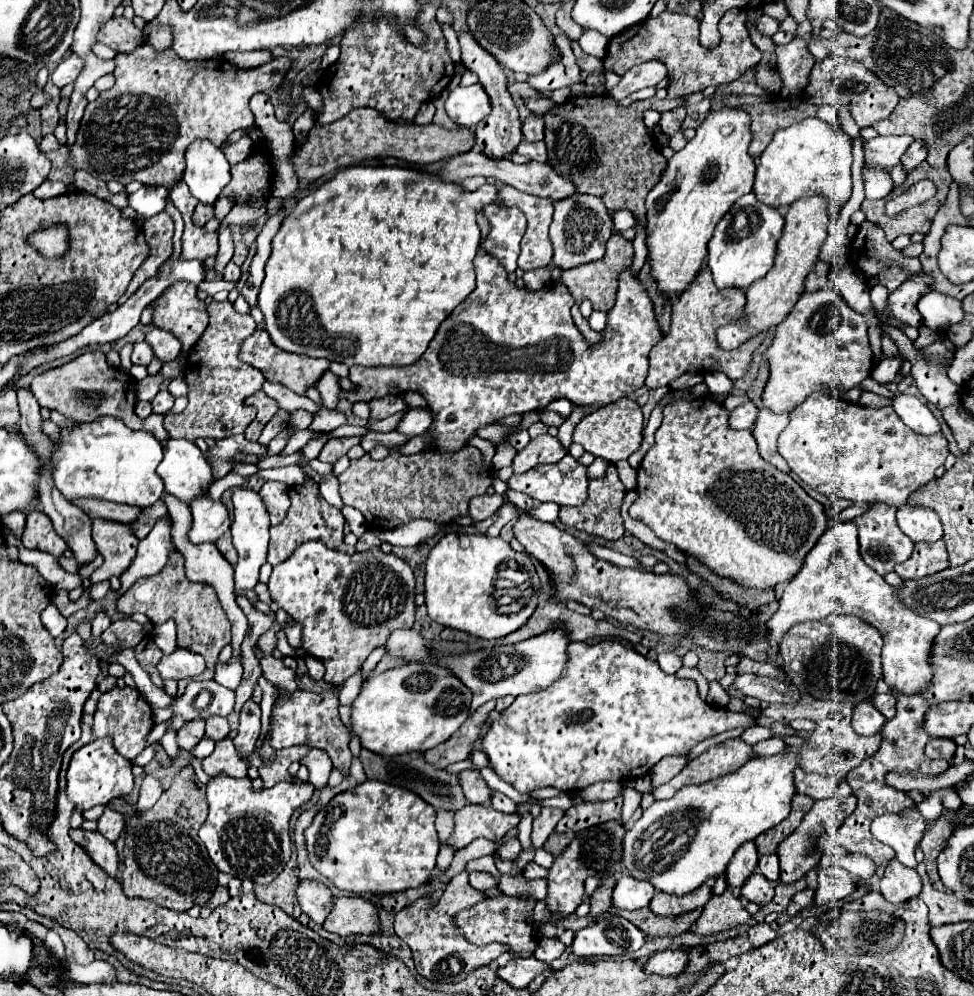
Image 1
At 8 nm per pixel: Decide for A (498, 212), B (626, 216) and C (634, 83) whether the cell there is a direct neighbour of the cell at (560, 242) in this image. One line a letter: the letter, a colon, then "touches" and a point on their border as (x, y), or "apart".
A: apart
B: touches (611, 219)
C: apart

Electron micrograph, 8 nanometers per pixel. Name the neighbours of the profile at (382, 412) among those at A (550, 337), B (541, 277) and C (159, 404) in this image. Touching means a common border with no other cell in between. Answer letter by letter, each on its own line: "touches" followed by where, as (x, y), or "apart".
A: touches (384, 397)
B: apart
C: apart

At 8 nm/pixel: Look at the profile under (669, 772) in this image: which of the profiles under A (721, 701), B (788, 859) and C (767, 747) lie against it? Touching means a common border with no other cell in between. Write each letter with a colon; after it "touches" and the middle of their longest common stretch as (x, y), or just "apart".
A: apart
B: apart
C: apart

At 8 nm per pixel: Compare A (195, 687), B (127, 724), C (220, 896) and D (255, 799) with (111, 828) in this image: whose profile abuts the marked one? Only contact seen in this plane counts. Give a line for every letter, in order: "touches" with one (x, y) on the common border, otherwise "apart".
A: apart
B: apart
C: apart
D: apart

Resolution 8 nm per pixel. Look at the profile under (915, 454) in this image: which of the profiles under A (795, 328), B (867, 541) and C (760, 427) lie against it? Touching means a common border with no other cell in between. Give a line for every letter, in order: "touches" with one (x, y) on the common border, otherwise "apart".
A: touches (812, 393)
B: touches (885, 503)
C: touches (777, 440)

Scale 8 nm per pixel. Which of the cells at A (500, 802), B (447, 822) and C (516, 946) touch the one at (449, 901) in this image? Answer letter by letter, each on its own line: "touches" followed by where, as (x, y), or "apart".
A: apart
B: apart
C: touches (465, 938)

